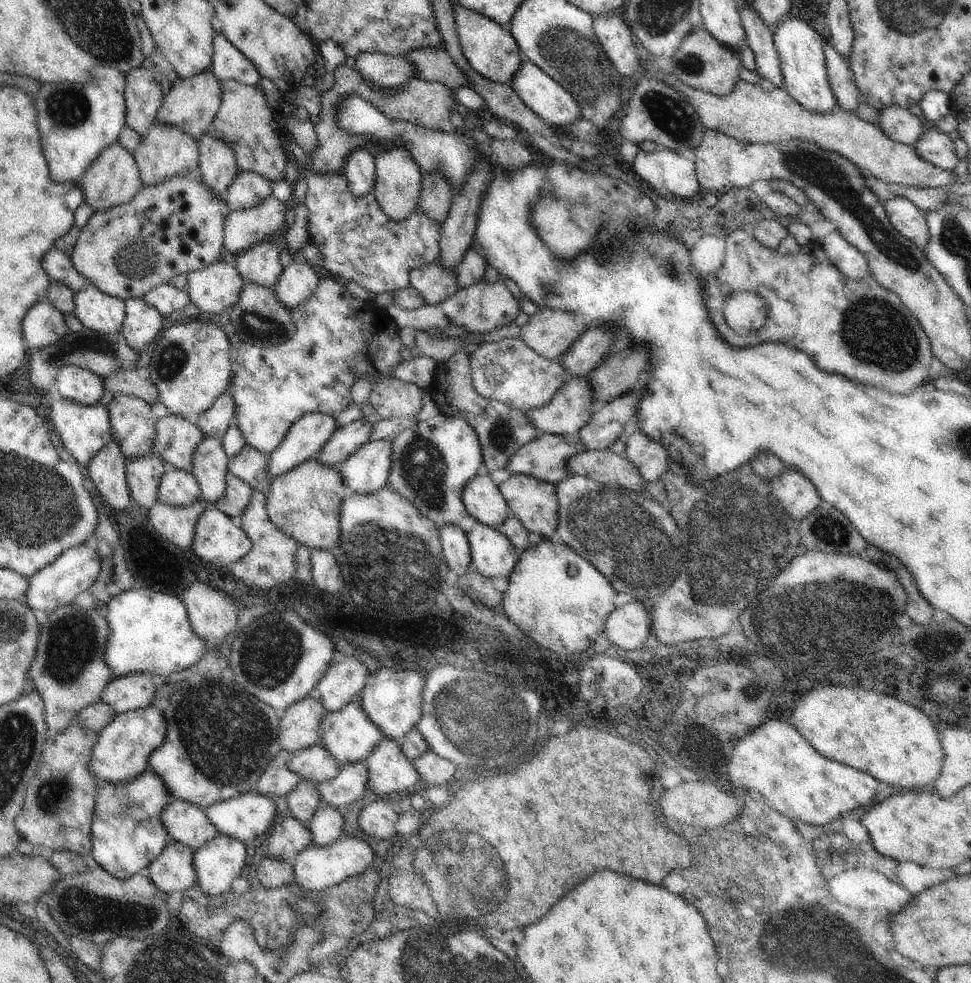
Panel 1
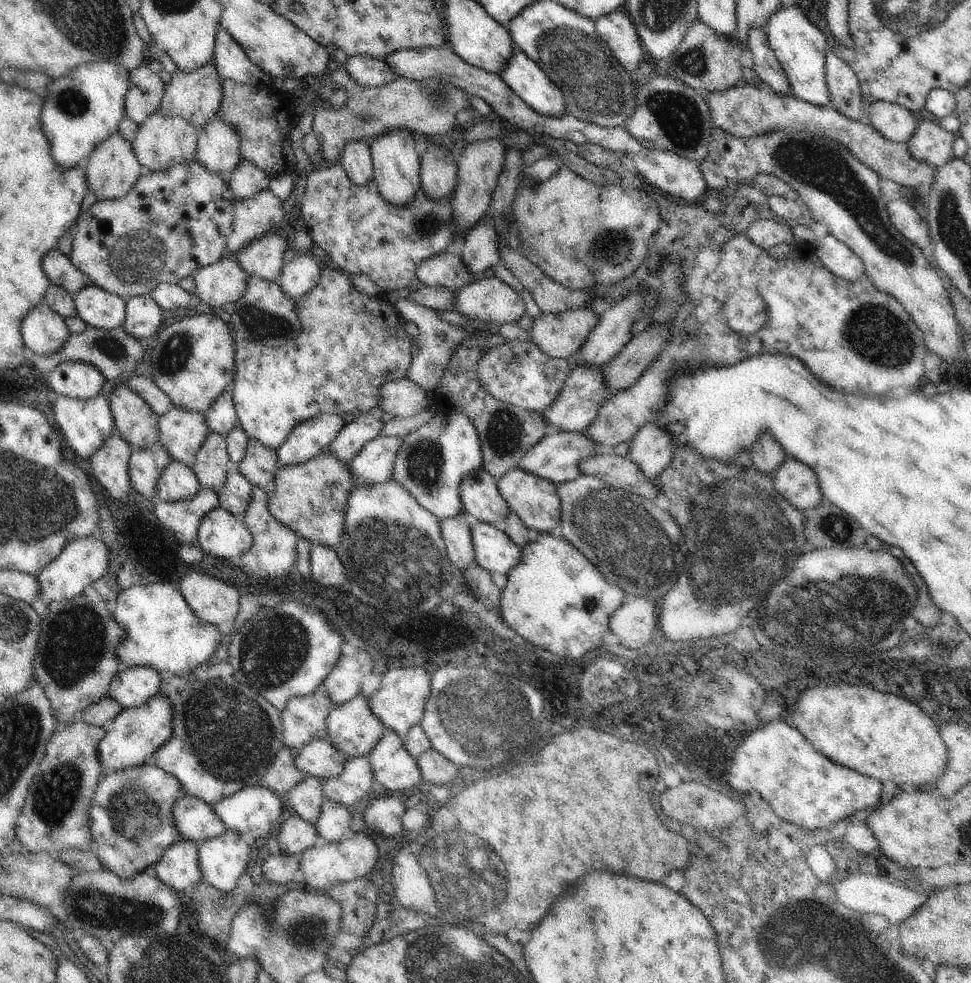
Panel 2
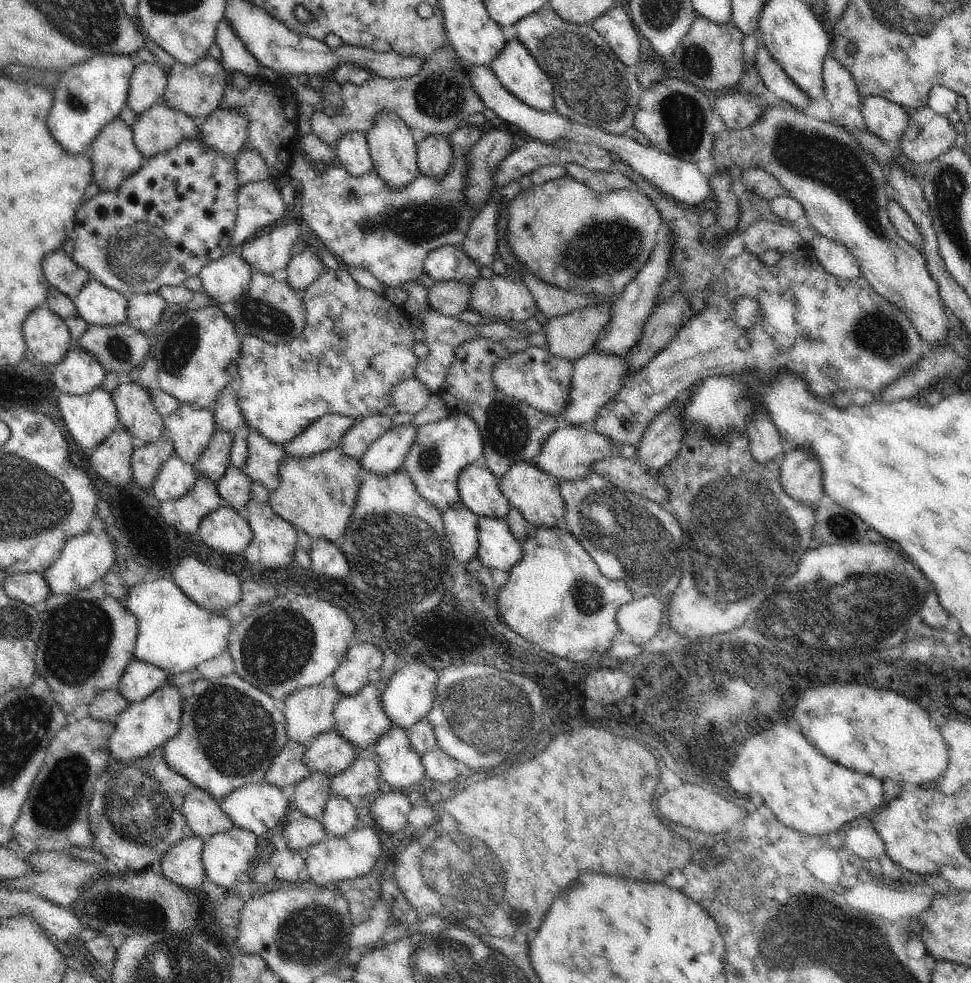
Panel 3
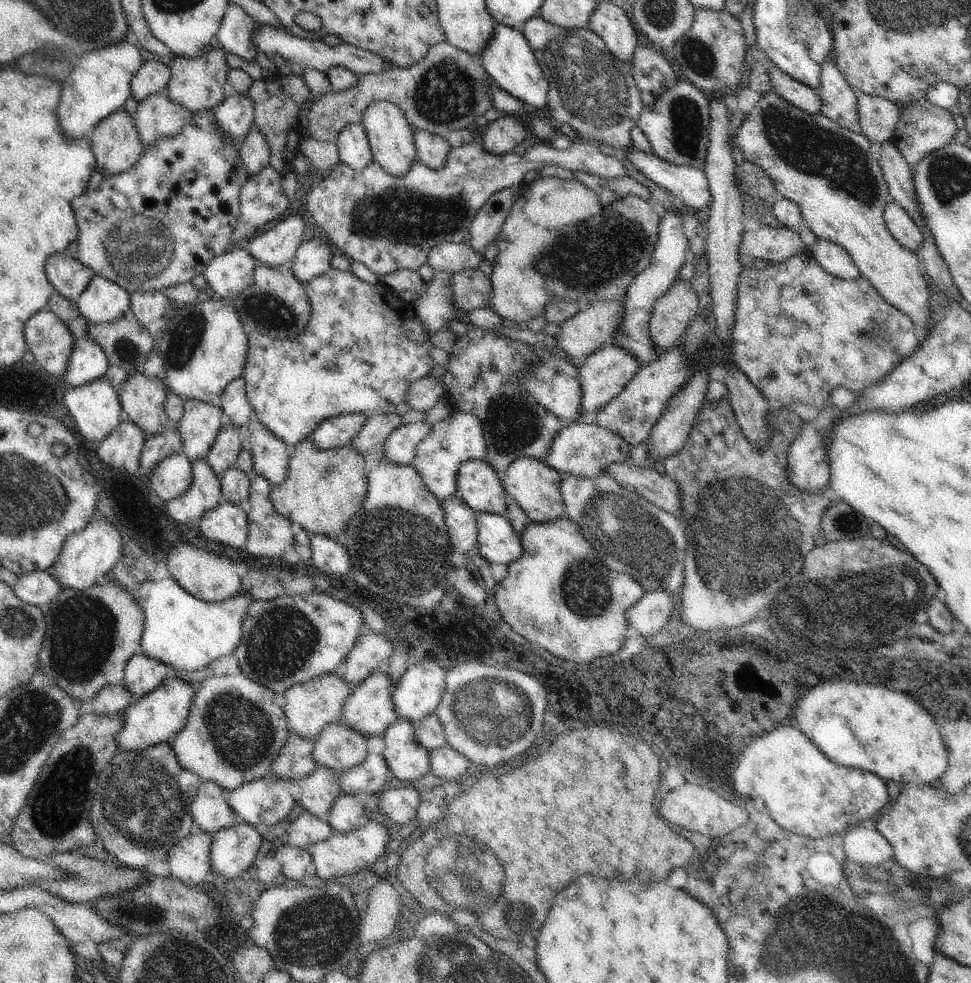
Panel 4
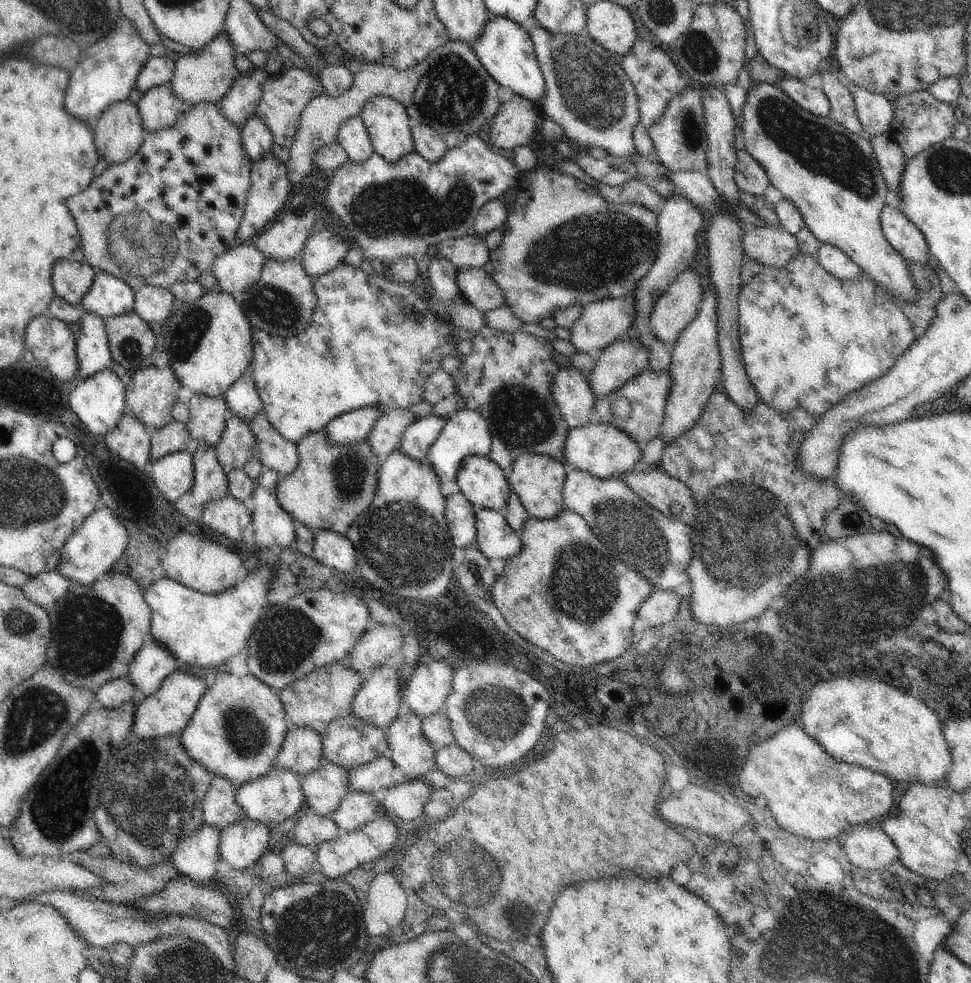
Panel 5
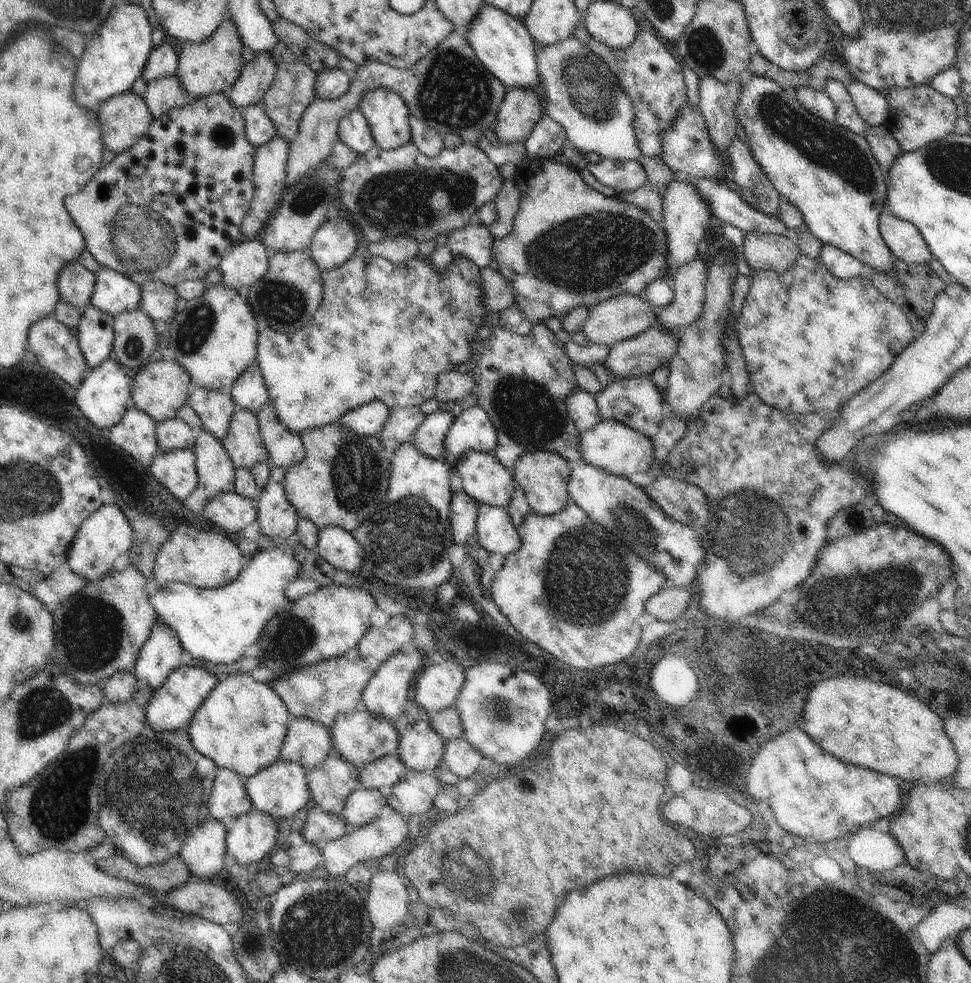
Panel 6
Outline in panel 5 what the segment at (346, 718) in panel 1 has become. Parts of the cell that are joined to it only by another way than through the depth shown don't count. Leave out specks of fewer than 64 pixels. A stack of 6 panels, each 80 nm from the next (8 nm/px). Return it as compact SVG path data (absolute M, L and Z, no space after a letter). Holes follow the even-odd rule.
M400 664L396 667L381 665L368 678L362 688L356 694L351 706L352 715L363 718L367 723L387 728L398 718L398 706L400 706L402 682L400 682Z

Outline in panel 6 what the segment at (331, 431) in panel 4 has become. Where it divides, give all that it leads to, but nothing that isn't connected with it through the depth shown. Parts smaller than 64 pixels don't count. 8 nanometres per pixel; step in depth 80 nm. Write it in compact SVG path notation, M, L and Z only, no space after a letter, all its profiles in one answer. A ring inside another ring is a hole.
M373 400L368 404L353 408L342 416L340 423L345 429L361 435L378 435L391 415L390 408L383 400Z

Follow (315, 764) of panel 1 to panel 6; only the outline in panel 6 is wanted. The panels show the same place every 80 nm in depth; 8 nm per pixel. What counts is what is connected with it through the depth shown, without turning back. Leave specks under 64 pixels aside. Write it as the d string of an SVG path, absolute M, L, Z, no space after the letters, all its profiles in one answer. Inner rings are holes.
M363 707L349 712L348 715L339 714L331 731L333 732L333 750L359 768L374 762L377 758L396 753L399 745L399 732L395 723L373 715Z

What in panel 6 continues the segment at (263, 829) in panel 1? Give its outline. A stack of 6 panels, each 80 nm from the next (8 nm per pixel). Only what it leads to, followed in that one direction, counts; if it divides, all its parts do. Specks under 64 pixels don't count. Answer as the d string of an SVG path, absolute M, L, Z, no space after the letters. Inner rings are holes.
M279 758L274 764L249 778L245 782L245 787L254 810L268 813L274 820L296 814L304 808L311 797L308 771L300 763L283 761Z

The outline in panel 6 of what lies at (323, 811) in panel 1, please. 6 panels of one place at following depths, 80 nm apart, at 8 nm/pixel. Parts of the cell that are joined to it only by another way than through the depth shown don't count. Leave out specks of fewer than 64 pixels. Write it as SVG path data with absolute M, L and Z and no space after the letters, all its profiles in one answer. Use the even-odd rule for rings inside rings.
M357 788L347 798L340 816L349 830L367 825L378 817L378 812L387 804L387 798L376 789Z

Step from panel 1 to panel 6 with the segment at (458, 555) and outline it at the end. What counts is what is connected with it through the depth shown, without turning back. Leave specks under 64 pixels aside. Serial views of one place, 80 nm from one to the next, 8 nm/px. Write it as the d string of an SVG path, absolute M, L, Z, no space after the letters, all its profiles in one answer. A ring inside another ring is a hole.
M463 488L454 492L451 502L451 534L456 544L465 544L476 534L476 521L480 503L476 502Z

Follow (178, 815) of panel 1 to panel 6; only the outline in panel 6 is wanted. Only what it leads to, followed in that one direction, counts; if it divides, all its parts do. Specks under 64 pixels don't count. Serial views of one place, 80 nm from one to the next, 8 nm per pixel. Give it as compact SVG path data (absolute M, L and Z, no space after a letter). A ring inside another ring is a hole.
M225 768L217 770L208 806L209 818L228 823L253 809L241 776Z

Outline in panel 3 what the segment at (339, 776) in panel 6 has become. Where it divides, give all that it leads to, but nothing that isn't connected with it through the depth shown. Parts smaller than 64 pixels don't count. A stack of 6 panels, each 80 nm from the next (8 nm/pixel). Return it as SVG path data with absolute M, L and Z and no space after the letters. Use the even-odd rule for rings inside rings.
M318 771L296 785L293 803L302 815L320 820L332 797L331 779L325 772Z

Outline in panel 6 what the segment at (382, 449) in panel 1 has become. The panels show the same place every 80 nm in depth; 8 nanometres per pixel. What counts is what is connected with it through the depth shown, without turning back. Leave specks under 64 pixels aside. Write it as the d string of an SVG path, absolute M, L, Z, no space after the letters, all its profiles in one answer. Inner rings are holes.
M438 409L429 414L425 421L420 425L412 442L416 448L425 455L440 459L445 452L444 439L447 435L449 426L455 421L452 412Z

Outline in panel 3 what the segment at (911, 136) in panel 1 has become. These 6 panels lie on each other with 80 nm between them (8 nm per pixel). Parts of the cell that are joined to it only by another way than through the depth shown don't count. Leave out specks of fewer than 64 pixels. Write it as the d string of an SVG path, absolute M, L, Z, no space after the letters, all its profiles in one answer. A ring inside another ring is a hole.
M884 97L862 98L861 113L868 132L896 144L908 126L908 110Z

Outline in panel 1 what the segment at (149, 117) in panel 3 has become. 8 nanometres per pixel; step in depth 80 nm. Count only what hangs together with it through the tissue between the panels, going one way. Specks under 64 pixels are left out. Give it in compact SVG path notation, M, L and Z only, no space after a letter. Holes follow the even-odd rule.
M156 119L141 138L133 155L144 185L155 185L174 175L198 172L199 142L182 127Z

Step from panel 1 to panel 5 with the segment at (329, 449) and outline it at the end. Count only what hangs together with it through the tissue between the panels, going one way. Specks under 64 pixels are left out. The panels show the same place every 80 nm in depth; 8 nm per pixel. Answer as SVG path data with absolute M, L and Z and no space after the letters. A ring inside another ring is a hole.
M394 409L382 415L366 438L371 442L373 451L385 460L398 450L404 431L417 417L408 409Z

